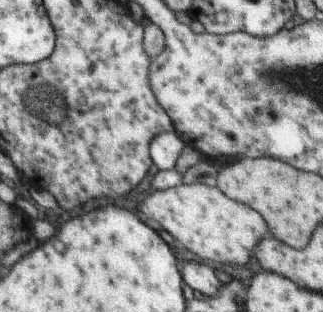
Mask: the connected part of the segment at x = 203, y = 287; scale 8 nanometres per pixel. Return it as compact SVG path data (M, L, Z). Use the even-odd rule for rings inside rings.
M190 259L181 264L181 276L183 280L203 296L215 296L224 284L218 280L214 270L208 262L200 262Z

